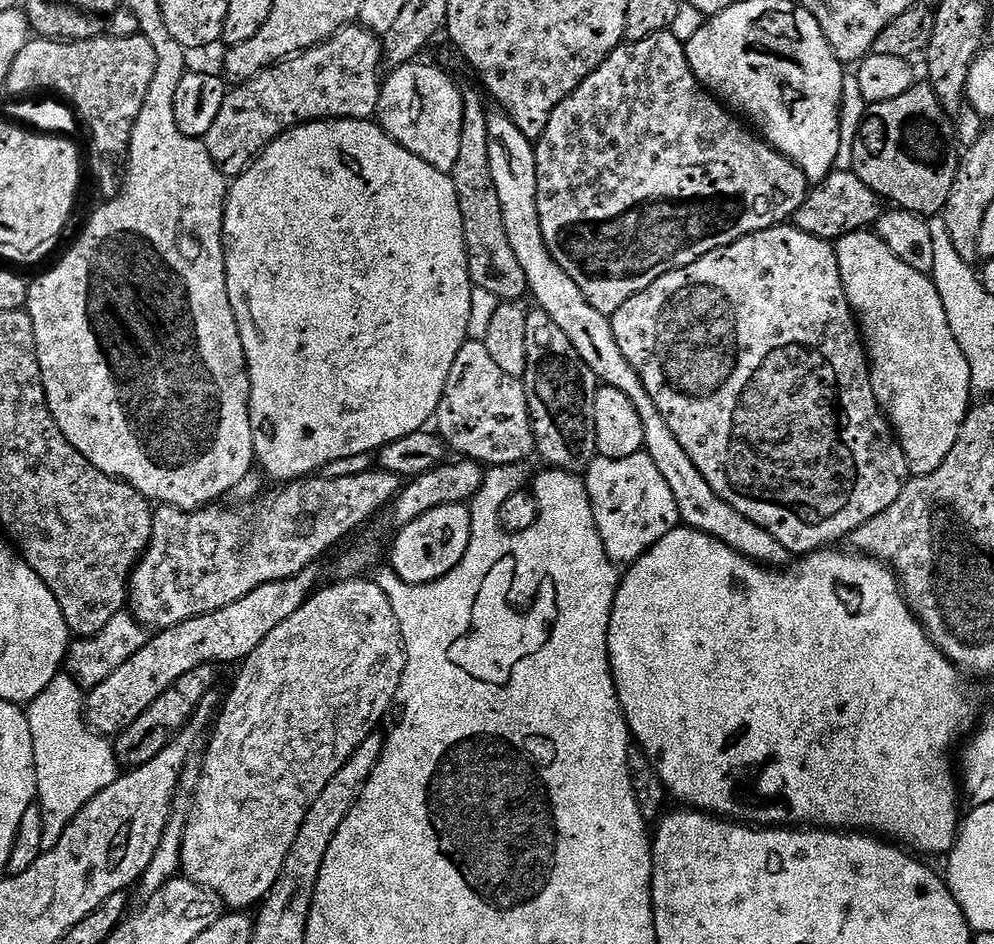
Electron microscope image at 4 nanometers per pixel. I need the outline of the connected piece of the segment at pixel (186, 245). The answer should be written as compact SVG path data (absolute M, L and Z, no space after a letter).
M157 63L154 82L150 82L142 114L138 114L130 138L126 179L120 194L101 203L101 208L93 214L92 222L85 226L84 233L81 234L73 252L66 253L44 276L29 283L24 310L31 318L31 326L34 328L35 352L46 394L47 409L50 410L55 425L60 428L66 440L96 469L102 470L107 476L124 481L131 488L138 489L141 496L147 496L149 501L192 513L239 489L242 485L240 483L247 478L252 464L254 468L256 451L248 409L252 397L248 360L244 357L238 322L228 297L224 206L230 184L220 173L218 166L214 166L214 158L210 158L210 150L203 139L182 134L182 130L178 130L174 122L172 99L185 71L185 65Z

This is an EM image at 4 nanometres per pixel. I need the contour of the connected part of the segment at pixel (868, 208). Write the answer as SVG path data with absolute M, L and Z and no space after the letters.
M833 170L809 191L802 206L798 206L794 227L819 240L835 242L851 232L871 229L881 219L880 204L881 197L870 190L870 186L866 186L866 182L862 182L855 172Z

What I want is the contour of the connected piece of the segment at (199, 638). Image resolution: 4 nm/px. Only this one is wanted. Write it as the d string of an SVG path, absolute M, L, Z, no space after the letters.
M315 567L306 568L288 580L266 582L266 586L258 586L258 590L238 598L238 602L230 602L230 606L222 606L222 610L157 631L132 658L87 693L86 720L92 731L105 738L115 737L130 727L172 683L195 667L247 660L271 632L278 630L313 595L316 571Z

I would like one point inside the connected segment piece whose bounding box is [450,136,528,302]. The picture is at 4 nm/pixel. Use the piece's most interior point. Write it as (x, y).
(492, 267)

